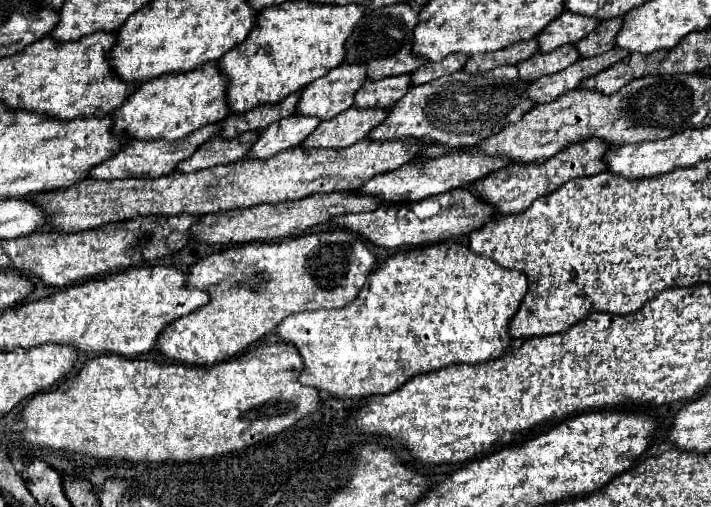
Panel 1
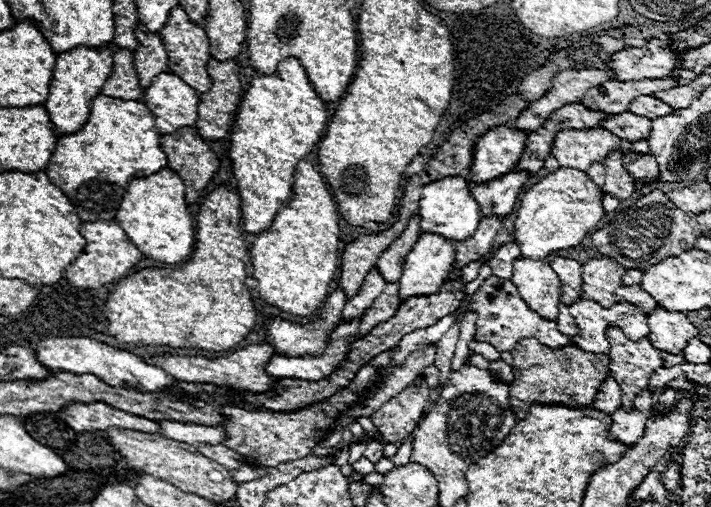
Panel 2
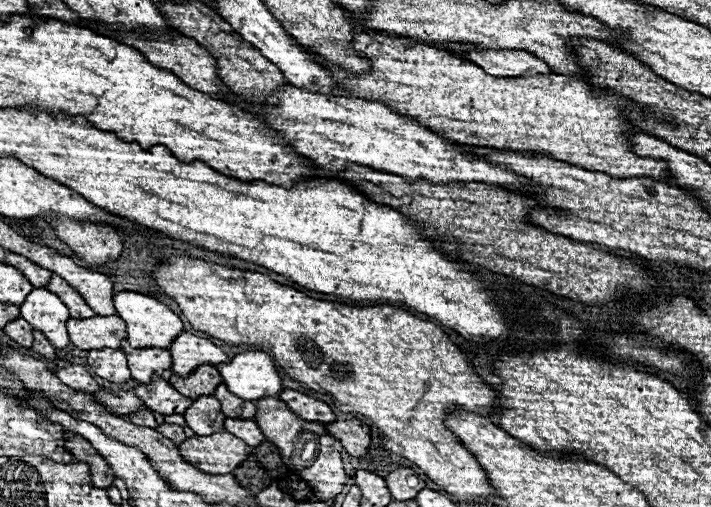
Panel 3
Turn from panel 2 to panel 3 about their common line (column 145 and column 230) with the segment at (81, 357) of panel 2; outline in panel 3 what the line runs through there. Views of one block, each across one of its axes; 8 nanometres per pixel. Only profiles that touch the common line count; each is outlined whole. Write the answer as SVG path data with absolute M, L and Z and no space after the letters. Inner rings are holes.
M242 352L216 368L228 390L242 400L260 400L282 392L282 380L266 352Z

